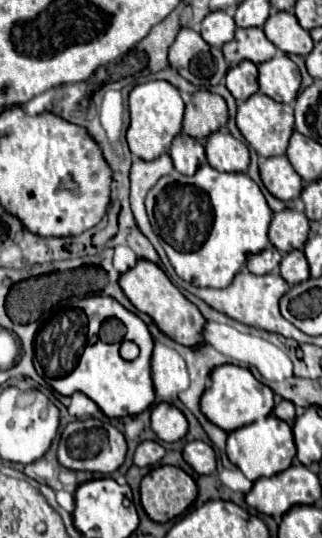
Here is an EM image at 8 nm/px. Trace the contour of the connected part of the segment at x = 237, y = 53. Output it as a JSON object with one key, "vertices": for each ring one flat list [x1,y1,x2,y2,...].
{"vertices":[[237,28,232,42,223,45,224,58,231,66,243,60,253,64,263,64,277,54,277,48,267,40,261,28]]}

